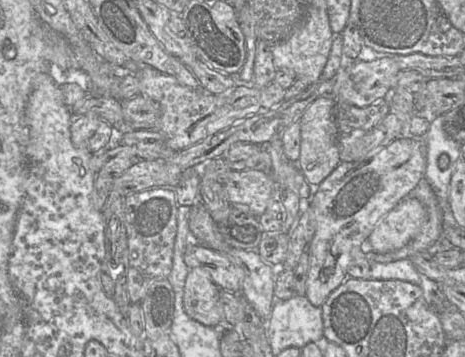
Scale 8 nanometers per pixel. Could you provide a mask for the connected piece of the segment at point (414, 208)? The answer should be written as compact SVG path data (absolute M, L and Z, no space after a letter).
M404 198L374 228L366 242L370 251L383 254L410 243L427 220L427 211L415 198Z

